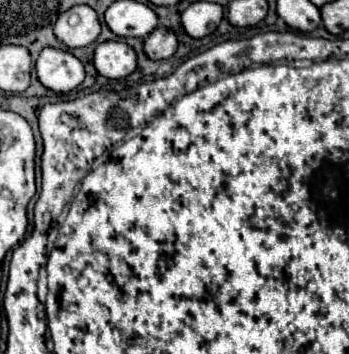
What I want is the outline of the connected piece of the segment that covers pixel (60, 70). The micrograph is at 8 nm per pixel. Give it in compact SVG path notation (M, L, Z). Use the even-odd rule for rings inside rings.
M44 49L36 61L38 79L56 93L68 93L84 81L82 63L68 51Z

